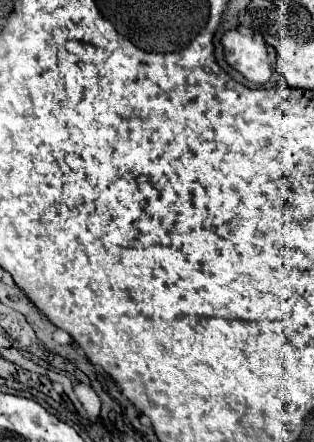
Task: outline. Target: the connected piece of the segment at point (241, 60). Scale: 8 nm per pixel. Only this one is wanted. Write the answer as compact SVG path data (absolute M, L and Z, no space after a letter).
M226 31L222 35L226 61L240 71L252 83L268 83L272 77L268 49L254 37L244 37L238 31Z

